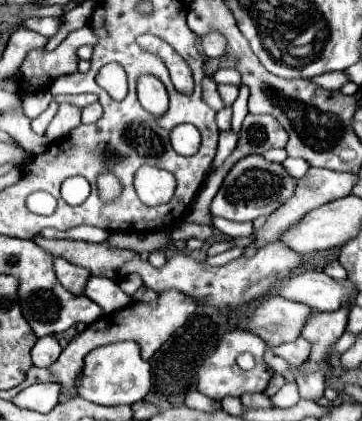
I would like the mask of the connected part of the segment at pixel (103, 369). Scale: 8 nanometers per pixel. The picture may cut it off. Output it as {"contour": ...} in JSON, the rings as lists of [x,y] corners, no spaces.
{"contour":[[[122,341],[96,347],[84,359],[82,379],[78,385],[78,395],[96,405],[132,405],[142,401],[150,391],[150,363],[140,357],[138,343]]]}

